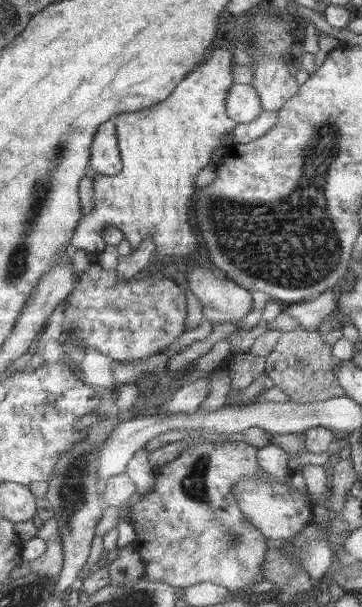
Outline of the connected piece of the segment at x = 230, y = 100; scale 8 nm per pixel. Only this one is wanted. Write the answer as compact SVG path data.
M243 76L237 78L227 93L226 112L236 123L255 120L263 111L260 96L255 87Z

